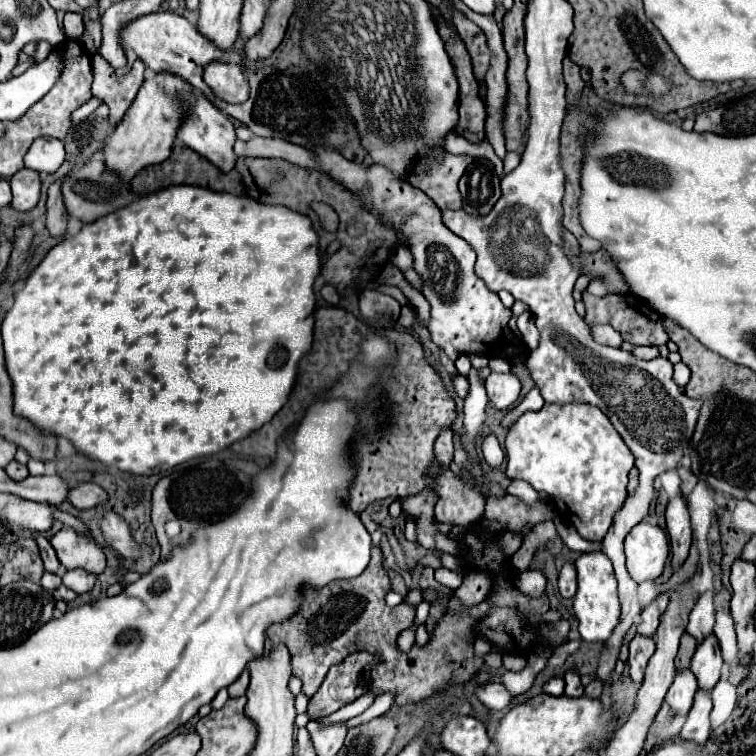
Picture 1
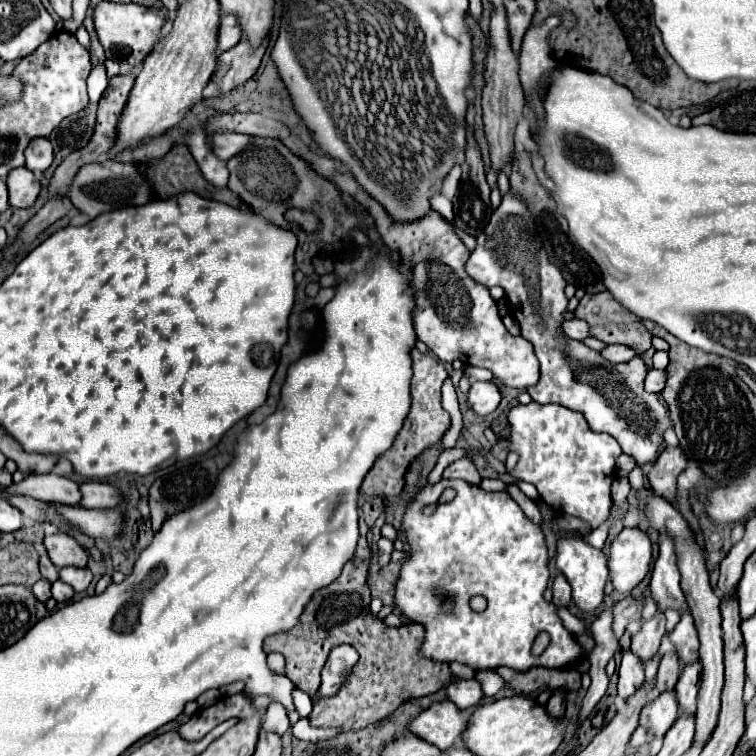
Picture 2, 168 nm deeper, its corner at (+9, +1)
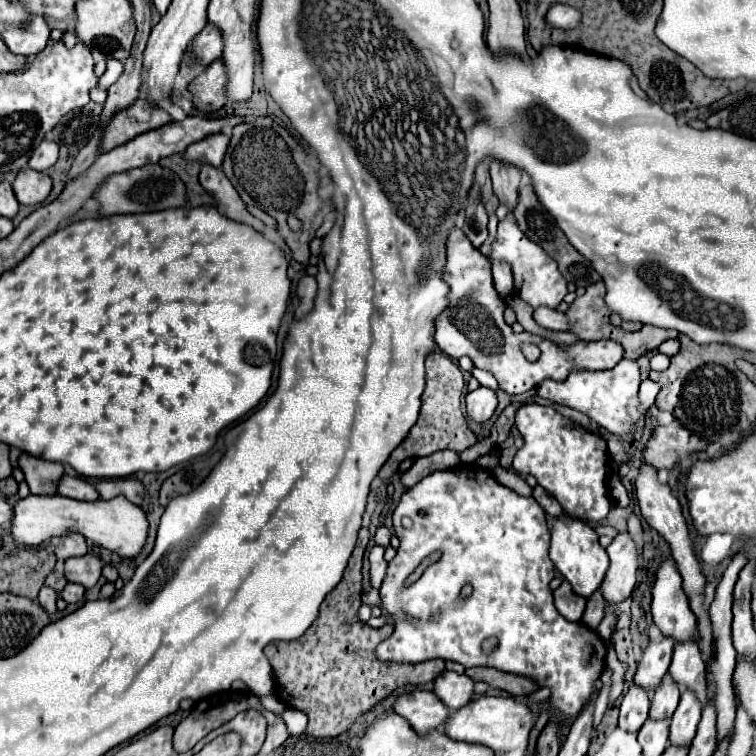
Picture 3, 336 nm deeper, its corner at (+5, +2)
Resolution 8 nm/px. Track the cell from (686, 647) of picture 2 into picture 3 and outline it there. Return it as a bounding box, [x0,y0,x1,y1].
[668,643,706,707]

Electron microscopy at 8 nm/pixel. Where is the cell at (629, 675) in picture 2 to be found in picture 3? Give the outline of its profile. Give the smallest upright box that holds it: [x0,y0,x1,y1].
[618,683,650,733]

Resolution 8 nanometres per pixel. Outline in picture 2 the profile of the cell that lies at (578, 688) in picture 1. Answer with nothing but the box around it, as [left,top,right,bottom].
[546,690,564,716]

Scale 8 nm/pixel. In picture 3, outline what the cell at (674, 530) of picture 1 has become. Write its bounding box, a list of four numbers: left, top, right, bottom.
[652,561,698,643]

